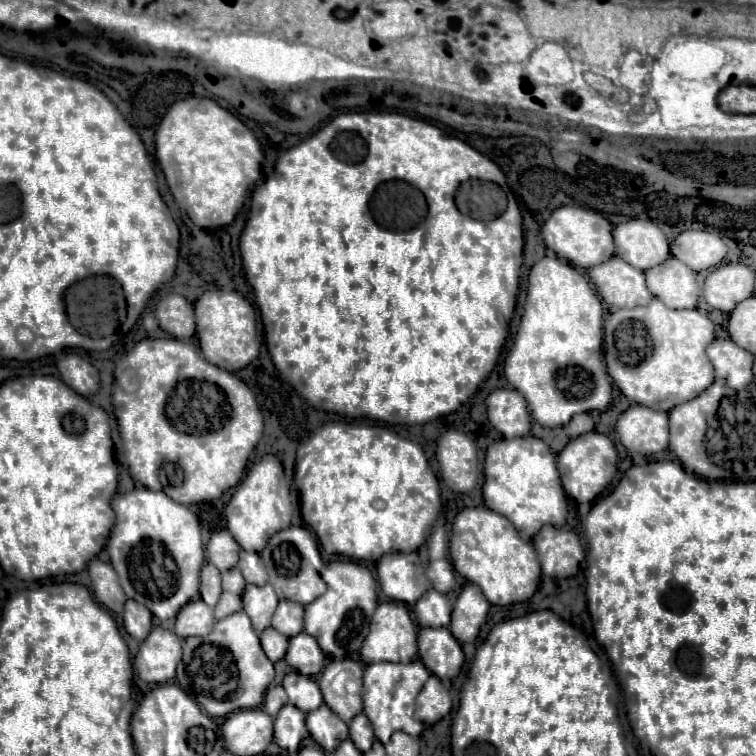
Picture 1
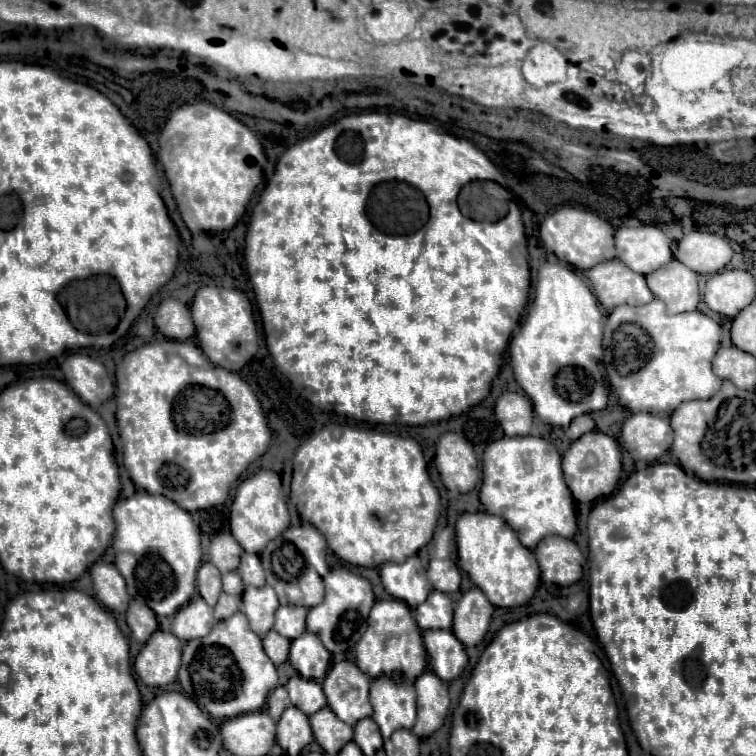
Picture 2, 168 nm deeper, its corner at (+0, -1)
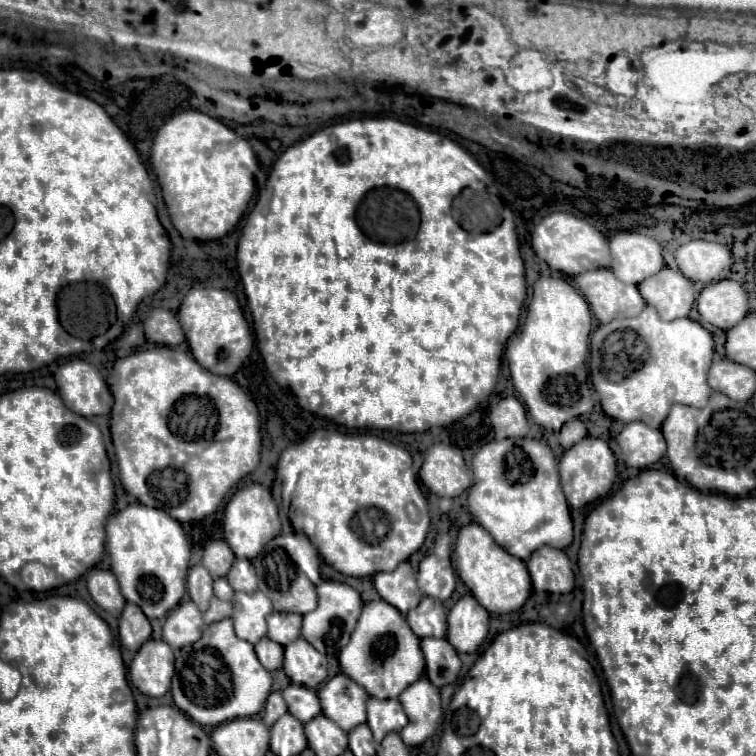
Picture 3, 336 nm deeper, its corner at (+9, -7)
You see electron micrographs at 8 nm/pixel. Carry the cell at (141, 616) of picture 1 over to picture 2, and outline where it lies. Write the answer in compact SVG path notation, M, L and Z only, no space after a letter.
M138 599L130 601L130 607L126 611L126 623L138 643L148 641L148 637L158 629L156 615L152 613L152 609L148 609L148 605L144 605L144 601Z

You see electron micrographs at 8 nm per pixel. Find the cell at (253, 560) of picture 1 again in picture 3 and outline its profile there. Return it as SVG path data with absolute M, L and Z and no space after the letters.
M235 559L231 571L227 573L227 581L235 591L255 591L257 589L257 575L249 559Z

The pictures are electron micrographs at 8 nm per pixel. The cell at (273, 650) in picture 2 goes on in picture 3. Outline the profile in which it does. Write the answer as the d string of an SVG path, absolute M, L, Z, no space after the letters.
M263 637L257 645L255 645L255 653L261 661L261 665L267 669L267 671L275 671L283 665L283 647L267 637Z

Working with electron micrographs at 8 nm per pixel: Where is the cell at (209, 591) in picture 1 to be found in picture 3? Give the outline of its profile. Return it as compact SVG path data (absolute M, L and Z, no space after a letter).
M195 565L195 567L189 569L187 591L189 591L189 597L193 599L193 603L201 611L207 611L209 599L213 597L213 579L203 565Z

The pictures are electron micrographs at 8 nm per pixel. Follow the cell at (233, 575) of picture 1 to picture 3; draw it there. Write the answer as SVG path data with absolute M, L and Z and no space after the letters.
M225 577L215 579L213 591L215 591L215 597L217 597L217 599L223 599L223 601L229 601L229 599L233 597L233 587L229 585L229 581L227 581Z

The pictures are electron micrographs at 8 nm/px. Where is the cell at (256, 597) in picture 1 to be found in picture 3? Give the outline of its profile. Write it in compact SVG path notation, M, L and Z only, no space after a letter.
M235 593L233 595L233 625L235 633L255 645L267 633L267 617L273 613L271 601L261 593Z

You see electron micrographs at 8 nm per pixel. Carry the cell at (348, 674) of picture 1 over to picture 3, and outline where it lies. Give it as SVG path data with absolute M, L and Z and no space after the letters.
M337 673L335 677L331 677L319 689L323 715L339 723L343 731L351 731L353 727L357 727L367 719L367 713L365 713L367 699L369 699L367 691L343 673Z

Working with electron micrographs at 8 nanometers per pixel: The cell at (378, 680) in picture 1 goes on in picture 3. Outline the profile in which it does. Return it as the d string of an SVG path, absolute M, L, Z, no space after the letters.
M375 699L367 701L367 725L373 731L377 743L383 741L387 733L401 731L407 725L407 715L399 699Z

